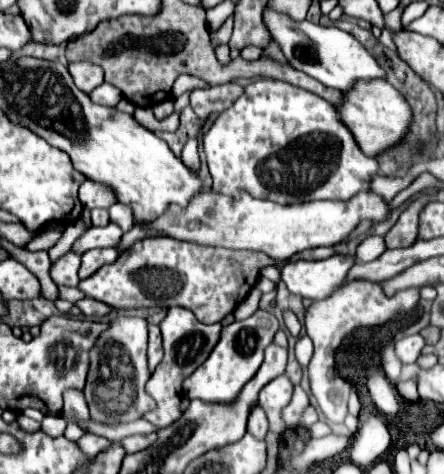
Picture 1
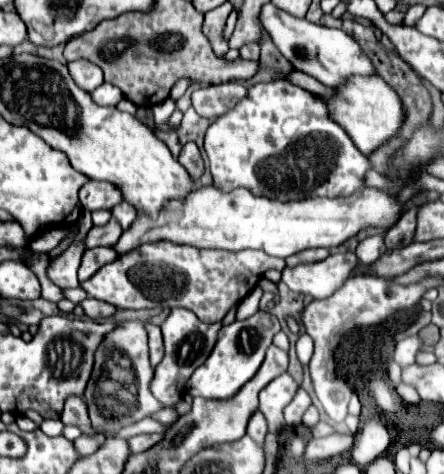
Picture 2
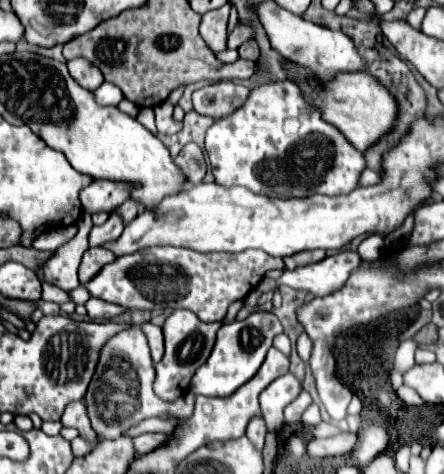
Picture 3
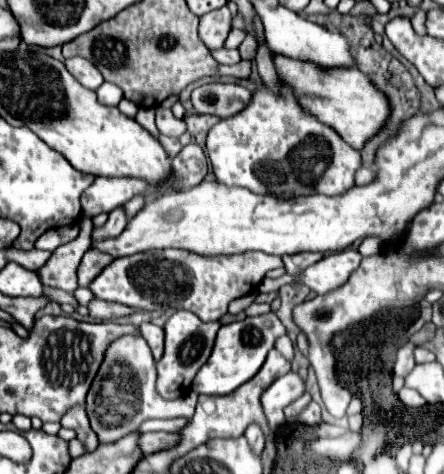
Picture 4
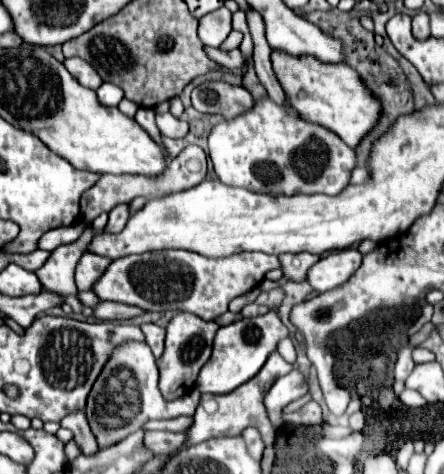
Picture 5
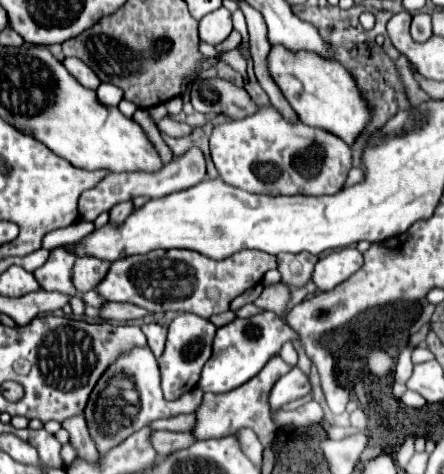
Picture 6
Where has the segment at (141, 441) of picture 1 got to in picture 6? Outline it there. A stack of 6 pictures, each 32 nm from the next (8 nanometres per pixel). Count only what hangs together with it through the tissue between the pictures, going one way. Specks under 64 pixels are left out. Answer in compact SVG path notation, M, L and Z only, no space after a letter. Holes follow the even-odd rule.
M152 432L150 434L150 444L154 446L158 458L166 458L182 448L188 448L192 444L192 434L190 432Z

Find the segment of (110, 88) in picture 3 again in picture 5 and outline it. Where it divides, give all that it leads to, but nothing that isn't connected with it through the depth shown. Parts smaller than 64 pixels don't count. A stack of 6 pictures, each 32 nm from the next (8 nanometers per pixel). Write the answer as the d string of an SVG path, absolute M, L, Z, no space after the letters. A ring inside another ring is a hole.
M104 82L96 92L98 92L100 104L104 106L118 106L118 102L124 98L124 92L116 84L110 84L110 82Z

